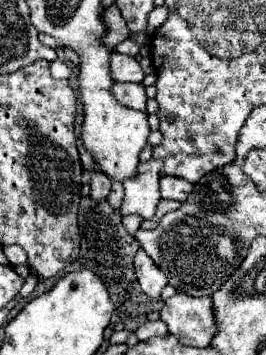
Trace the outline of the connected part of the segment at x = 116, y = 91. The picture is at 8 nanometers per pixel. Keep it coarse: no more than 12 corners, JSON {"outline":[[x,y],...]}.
{"outline":[[114,83],[112,95],[128,109],[146,113],[146,91],[138,83]]}

